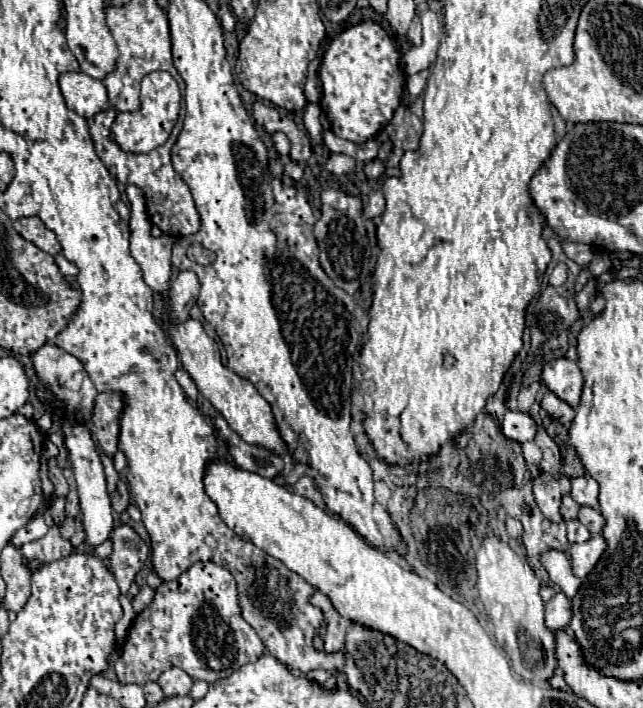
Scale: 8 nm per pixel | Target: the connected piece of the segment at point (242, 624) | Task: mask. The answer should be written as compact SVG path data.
M208 560L196 562L176 580L158 586L154 600L134 618L114 668L118 668L118 680L122 684L134 682L144 686L158 680L172 666L186 670L194 680L212 684L230 676L240 666L258 660L264 650L262 638L242 618L234 576Z

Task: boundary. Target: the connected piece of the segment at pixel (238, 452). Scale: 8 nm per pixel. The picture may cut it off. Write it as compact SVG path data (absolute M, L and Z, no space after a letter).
M222 414L216 416L214 426L220 430L220 436L226 440L228 444L228 452L234 458L234 462L248 472L260 474L264 478L276 478L282 468L284 468L284 460L282 456L278 456L274 450L264 448L264 446L256 446L256 444L248 444L244 442L224 420Z

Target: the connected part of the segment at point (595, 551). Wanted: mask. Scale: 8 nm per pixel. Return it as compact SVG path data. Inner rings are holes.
M598 534L592 536L590 540L582 542L582 544L572 544L570 546L570 562L572 562L572 570L578 578L586 578L594 564L598 562L598 558L604 554L606 550L606 540Z

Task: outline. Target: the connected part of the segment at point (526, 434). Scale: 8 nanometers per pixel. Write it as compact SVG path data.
M508 410L502 418L502 432L506 438L516 440L516 442L526 442L534 440L536 434L536 422L532 420L530 414L520 412L520 410Z

